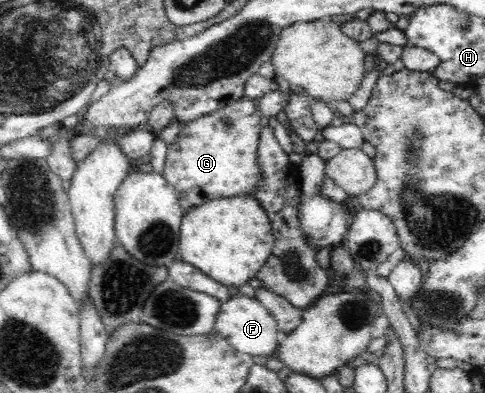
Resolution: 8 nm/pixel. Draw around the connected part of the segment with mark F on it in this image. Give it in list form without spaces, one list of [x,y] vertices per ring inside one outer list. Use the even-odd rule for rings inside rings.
[[[240,293],[231,296],[225,303],[221,303],[220,313],[216,317],[214,329],[238,351],[251,356],[271,356],[277,351],[282,337],[274,316],[260,304],[260,301],[257,301],[256,298],[244,297]]]

